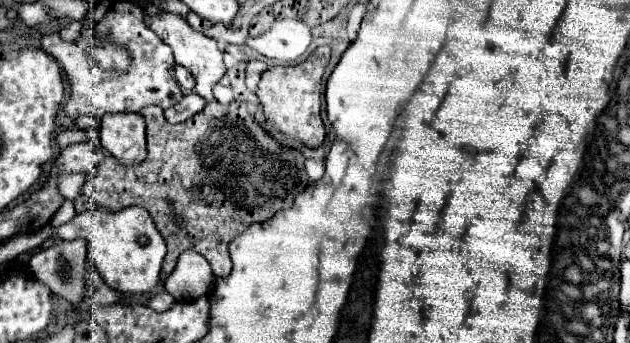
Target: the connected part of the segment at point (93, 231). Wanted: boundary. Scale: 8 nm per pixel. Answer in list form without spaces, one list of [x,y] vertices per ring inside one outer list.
[[[127,206],[119,212],[87,210],[83,214],[75,214],[75,218],[63,224],[55,234],[63,240],[73,240],[73,238],[87,240],[89,256],[99,268],[103,280],[113,290],[143,294],[143,292],[153,292],[157,288],[161,262],[165,256],[165,242],[159,230],[155,228],[149,212],[145,212],[141,206]]]

